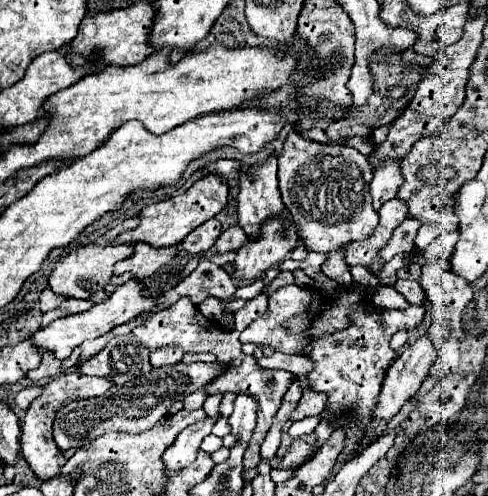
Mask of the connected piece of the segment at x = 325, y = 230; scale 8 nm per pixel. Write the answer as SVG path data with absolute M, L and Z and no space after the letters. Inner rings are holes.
M289 131L283 151L279 153L279 191L283 203L295 219L299 219L299 237L311 251L329 253L321 271L339 285L353 283L347 263L343 261L341 247L355 239L367 239L379 219L371 207L369 187L371 163L353 147L321 145L305 139L299 131Z

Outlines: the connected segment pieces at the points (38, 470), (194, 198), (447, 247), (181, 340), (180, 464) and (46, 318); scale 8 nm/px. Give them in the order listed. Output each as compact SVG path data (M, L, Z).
M79 371L67 373L67 375L59 375L57 379L49 381L41 395L27 407L25 417L23 417L23 425L21 425L21 453L25 457L25 461L29 463L29 467L33 469L33 473L41 479L53 479L59 473L59 467L65 463L61 451L55 447L53 441L53 421L55 421L55 413L59 411L59 407L65 401L77 401L77 399L87 399L87 397L97 397L103 395L113 383L105 377L89 377L83 375Z
M205 175L203 179L195 181L185 193L159 201L159 203L151 203L147 207L143 207L137 215L139 225L131 231L125 231L119 235L119 243L147 243L151 247L167 247L167 245L179 245L193 229L197 229L201 223L205 223L207 219L215 217L227 203L227 185L219 181L217 175Z
M459 229L451 231L451 233L445 233L439 239L435 239L425 249L425 263L431 263L435 259L449 259L451 253L453 253L453 249L455 249L455 243L457 241L459 241Z
M259 293L257 297L249 299L243 309L235 311L237 325L235 325L233 331L229 331L229 329L221 327L217 321L207 319L189 297L181 297L173 307L155 313L145 325L133 329L133 335L149 351L161 349L161 347L167 347L167 345L173 345L173 347L181 347L183 351L191 351L191 353L213 353L217 357L215 363L225 365L225 369L211 383L205 385L207 395L215 395L215 393L219 393L219 395L225 395L225 393L247 393L247 395L251 395L251 397L257 399L257 403L259 403L259 407L257 407L257 427L255 427L253 439L251 439L251 443L249 443L249 447L247 447L247 451L243 455L243 467L245 469L255 469L257 467L257 463L259 463L259 447L261 447L261 443L263 443L263 439L265 439L265 435L267 435L267 431L270 429L273 418L285 395L285 391L287 391L287 387L295 379L289 371L263 369L263 367L259 367L255 357L247 357L241 351L241 341L239 341L241 331L251 321L255 321L257 317L261 317L265 313L267 313L267 295L265 293Z
M207 417L199 423L193 423L191 427L183 429L177 435L175 443L171 447L167 447L167 451L163 453L163 467L167 473L175 473L179 469L185 469L197 457L199 445L201 445L203 437L211 433L213 423L215 421L211 417Z
M65 299L57 309L43 313L43 327L59 317L67 317L71 313L83 313L83 311L89 311L91 307L93 307L91 299Z

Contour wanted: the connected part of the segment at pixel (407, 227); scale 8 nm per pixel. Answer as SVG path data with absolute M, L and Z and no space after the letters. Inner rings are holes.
M407 217L407 219L401 223L401 227L393 231L393 237L389 239L387 247L383 247L383 251L381 251L379 255L381 255L385 261L389 261L395 253L403 253L403 251L409 253L409 251L413 251L413 249L415 249L413 241L415 241L415 235L417 235L419 227L421 227L421 221L419 221L419 219Z

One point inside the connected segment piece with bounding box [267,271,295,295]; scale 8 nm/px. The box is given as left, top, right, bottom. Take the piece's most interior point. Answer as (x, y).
(286, 277)

